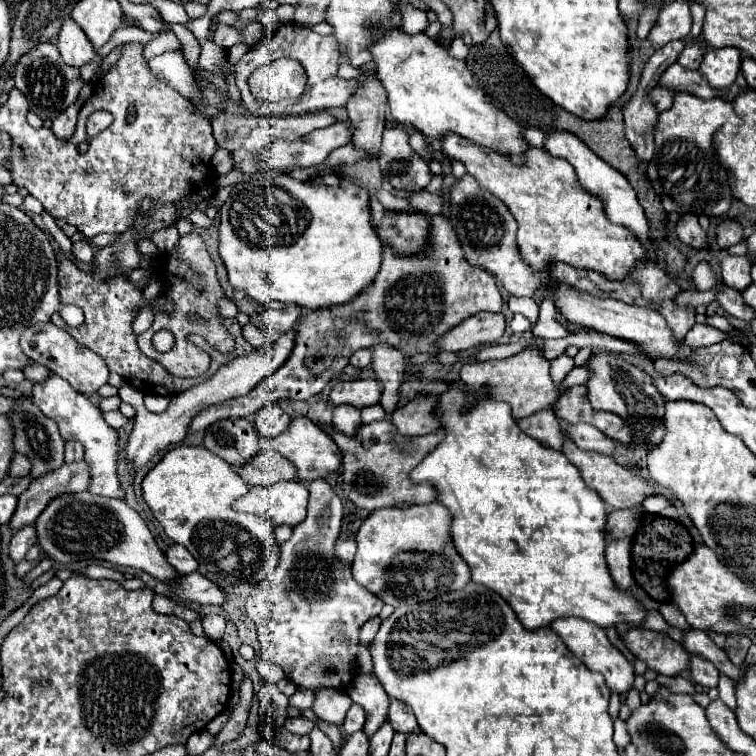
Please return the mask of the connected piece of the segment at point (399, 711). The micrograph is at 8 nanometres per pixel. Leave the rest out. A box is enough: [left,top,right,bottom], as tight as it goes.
[388,699,420,733]

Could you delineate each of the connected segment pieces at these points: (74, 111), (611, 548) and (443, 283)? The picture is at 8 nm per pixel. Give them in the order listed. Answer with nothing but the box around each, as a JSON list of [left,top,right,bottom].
[[52,103,80,139],[606,539,634,589],[190,215,502,433]]

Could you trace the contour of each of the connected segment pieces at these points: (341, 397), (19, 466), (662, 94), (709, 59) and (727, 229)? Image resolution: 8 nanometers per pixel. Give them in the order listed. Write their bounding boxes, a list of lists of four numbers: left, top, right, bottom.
[[328,379,380,409],[10,453,32,477],[650,87,674,113],[700,47,742,89],[716,221,742,249]]

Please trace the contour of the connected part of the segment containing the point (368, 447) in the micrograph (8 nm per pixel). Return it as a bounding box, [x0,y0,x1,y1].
[332,419,444,509]

